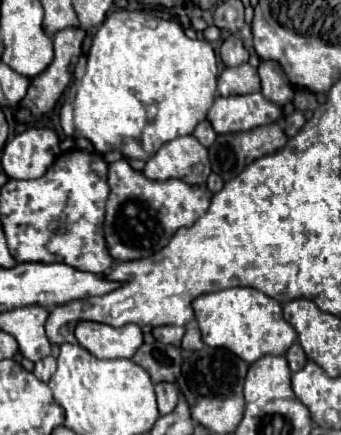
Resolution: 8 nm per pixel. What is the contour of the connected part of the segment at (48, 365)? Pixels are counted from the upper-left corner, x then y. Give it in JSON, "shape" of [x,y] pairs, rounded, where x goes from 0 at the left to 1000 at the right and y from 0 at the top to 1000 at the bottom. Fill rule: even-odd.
{"shape":[[[135,821],[135,825],[117,825],[100,844],[100,862],[123,876],[141,876],[152,867],[152,857],[164,853],[164,825],[158,821]]]}

